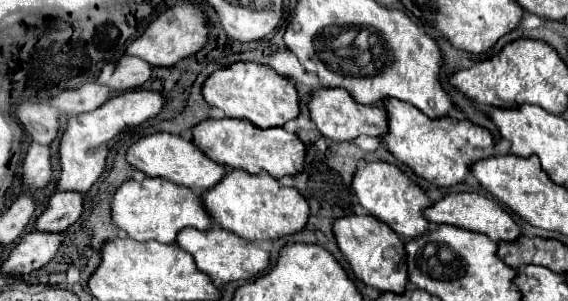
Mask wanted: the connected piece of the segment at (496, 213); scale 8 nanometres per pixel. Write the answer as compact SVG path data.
M447 193L443 195L439 201L435 201L431 207L423 209L423 215L431 221L431 223L447 223L447 225L457 225L469 231L477 231L487 235L491 241L497 239L515 239L521 235L519 225L511 219L511 215L493 199L481 195L481 193Z

